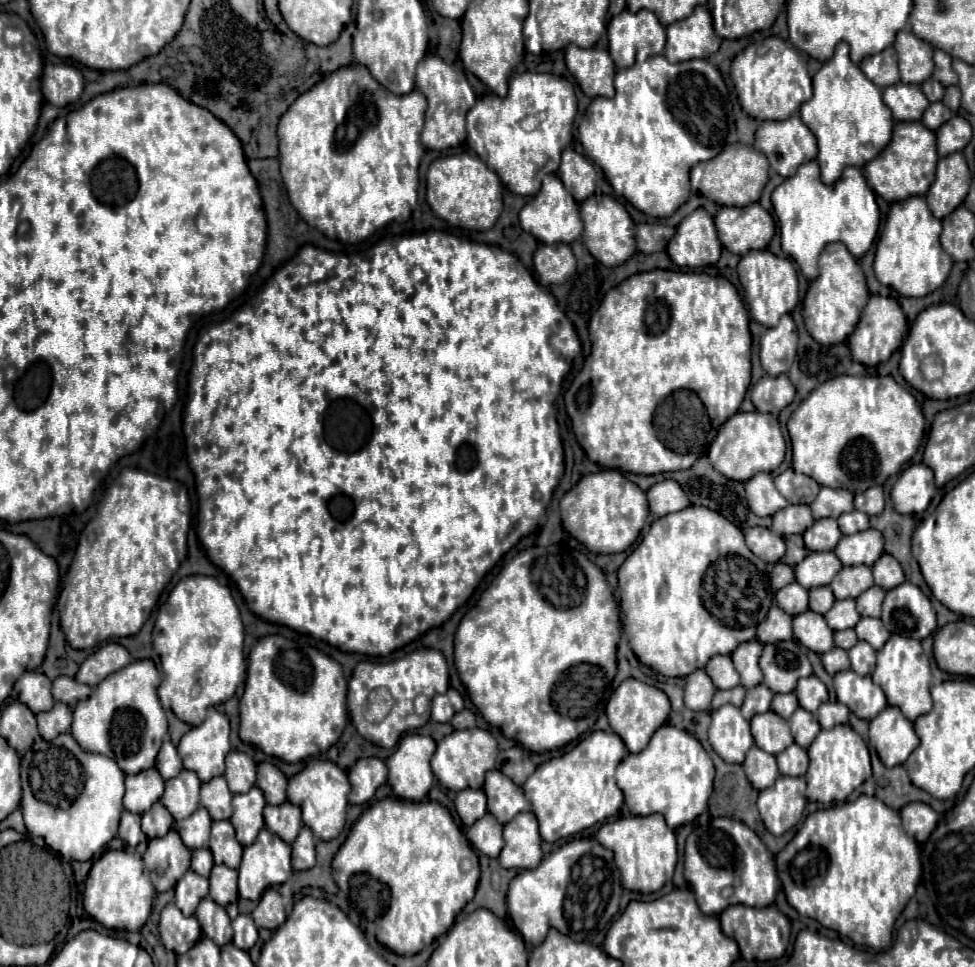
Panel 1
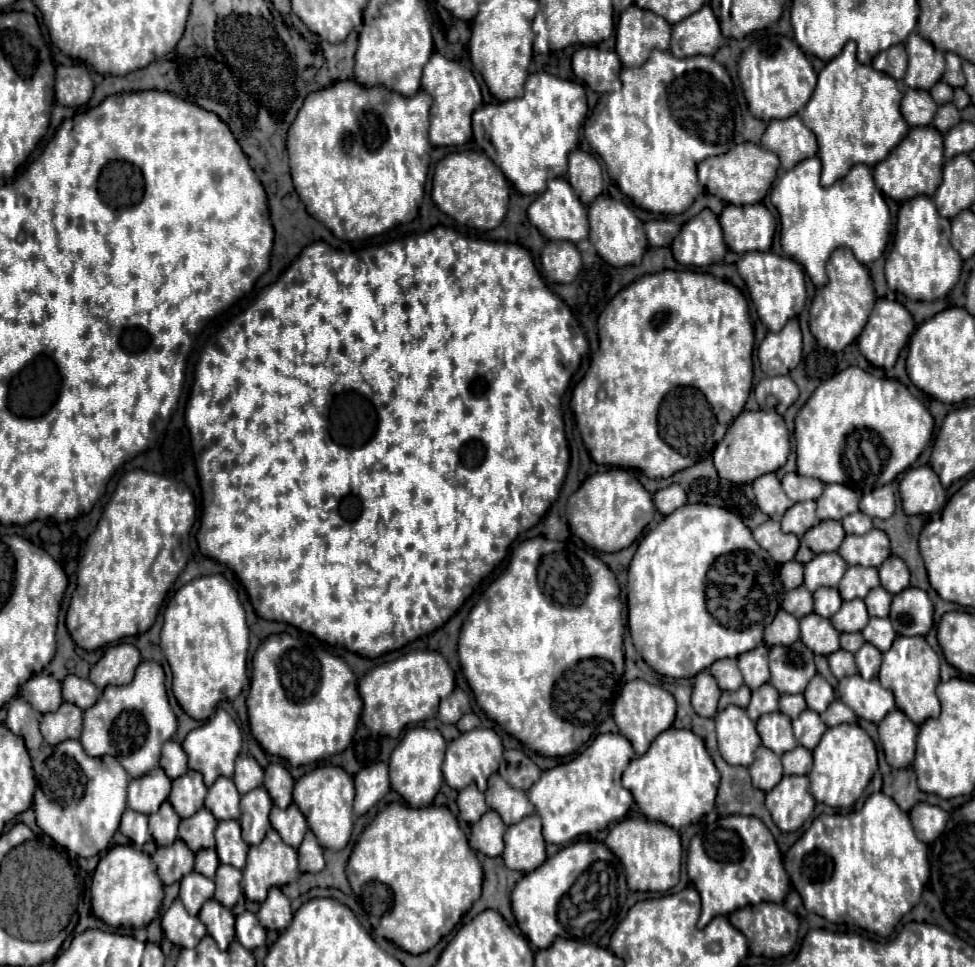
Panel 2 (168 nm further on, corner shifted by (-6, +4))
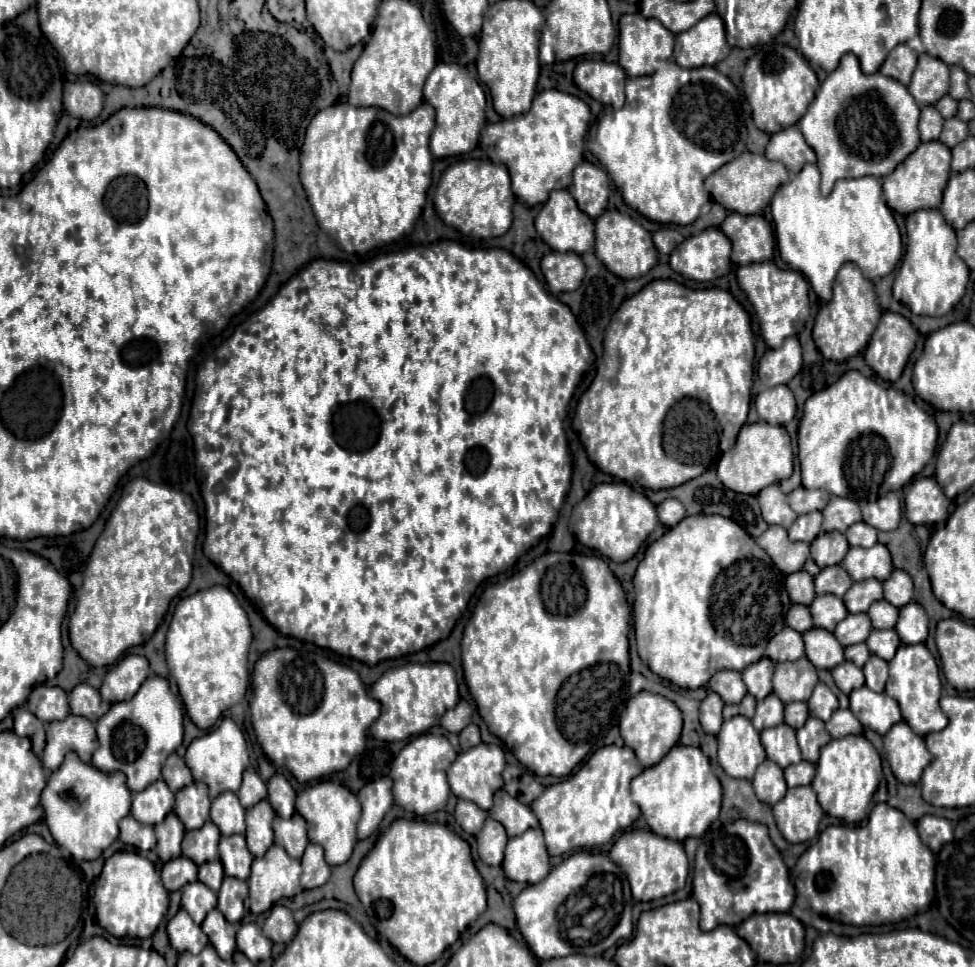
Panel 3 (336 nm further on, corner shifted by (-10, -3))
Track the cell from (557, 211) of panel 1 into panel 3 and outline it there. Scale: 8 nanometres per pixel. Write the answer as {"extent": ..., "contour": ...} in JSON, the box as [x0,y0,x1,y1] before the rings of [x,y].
{"extent":[535,189,595,255],"contour":[[[567,189],[551,191],[549,201],[543,205],[543,209],[539,211],[539,215],[535,219],[535,229],[543,237],[543,241],[555,251],[573,251],[573,253],[581,255],[581,253],[593,249],[593,245],[595,245],[593,219],[589,215],[583,215],[583,211],[579,211],[575,199],[571,197],[571,193]]]}

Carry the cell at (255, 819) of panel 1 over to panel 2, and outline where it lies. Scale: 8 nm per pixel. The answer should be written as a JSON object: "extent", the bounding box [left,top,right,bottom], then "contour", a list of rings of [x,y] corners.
{"extent":[241,786,273,846],"contour":[[[263,786],[247,792],[241,796],[241,830],[243,840],[249,846],[255,846],[263,840],[263,836],[269,830],[269,812],[273,808],[271,796],[267,796],[267,790]]]}

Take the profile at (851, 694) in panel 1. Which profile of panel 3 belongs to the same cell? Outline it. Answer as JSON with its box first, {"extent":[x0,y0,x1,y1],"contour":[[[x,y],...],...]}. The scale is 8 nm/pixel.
{"extent":[849,687,901,735],"contour":[[[861,687],[849,693],[849,703],[853,715],[863,723],[863,727],[871,727],[879,735],[885,735],[891,725],[901,721],[899,703],[885,693],[875,693],[869,687]]]}

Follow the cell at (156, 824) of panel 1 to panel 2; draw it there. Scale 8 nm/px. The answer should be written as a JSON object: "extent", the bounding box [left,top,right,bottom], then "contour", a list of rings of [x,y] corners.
{"extent":[149,802,181,846],"contour":[[[163,802],[163,808],[159,808],[155,816],[149,816],[149,830],[157,846],[167,846],[177,840],[179,822],[181,818],[177,816],[177,812],[171,808],[169,802]]]}

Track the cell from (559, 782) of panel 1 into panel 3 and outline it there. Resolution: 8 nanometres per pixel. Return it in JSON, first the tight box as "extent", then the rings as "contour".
{"extent":[531,745,643,855],"contour":[[[605,745],[597,749],[581,769],[569,779],[555,783],[543,791],[531,809],[545,833],[549,855],[565,855],[575,849],[609,843],[615,833],[627,829],[639,817],[639,805],[629,797],[629,781],[643,771],[631,747]]]}

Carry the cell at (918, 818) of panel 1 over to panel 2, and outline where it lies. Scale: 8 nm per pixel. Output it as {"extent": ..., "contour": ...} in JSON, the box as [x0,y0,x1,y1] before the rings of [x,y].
{"extent":[909,804,947,844],"contour":[[[917,804],[909,812],[909,816],[911,816],[911,824],[915,828],[915,834],[925,844],[933,844],[941,836],[941,832],[945,830],[945,824],[947,824],[947,812],[941,810],[939,806],[931,806],[931,804]]]}

